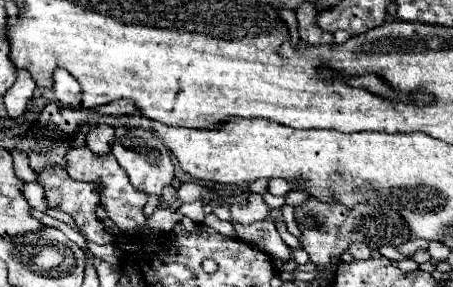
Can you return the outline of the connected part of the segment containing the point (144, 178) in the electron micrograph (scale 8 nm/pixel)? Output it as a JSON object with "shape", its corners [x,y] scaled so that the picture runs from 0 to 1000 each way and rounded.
{"shape":[[[252,432],[247,544],[283,599],[296,655],[318,662],[331,683],[358,676],[358,655],[380,641],[380,620],[384,620],[384,578],[375,564],[375,537],[358,502],[362,502],[358,481],[336,453],[305,446],[305,439],[278,439],[278,432]]]}

